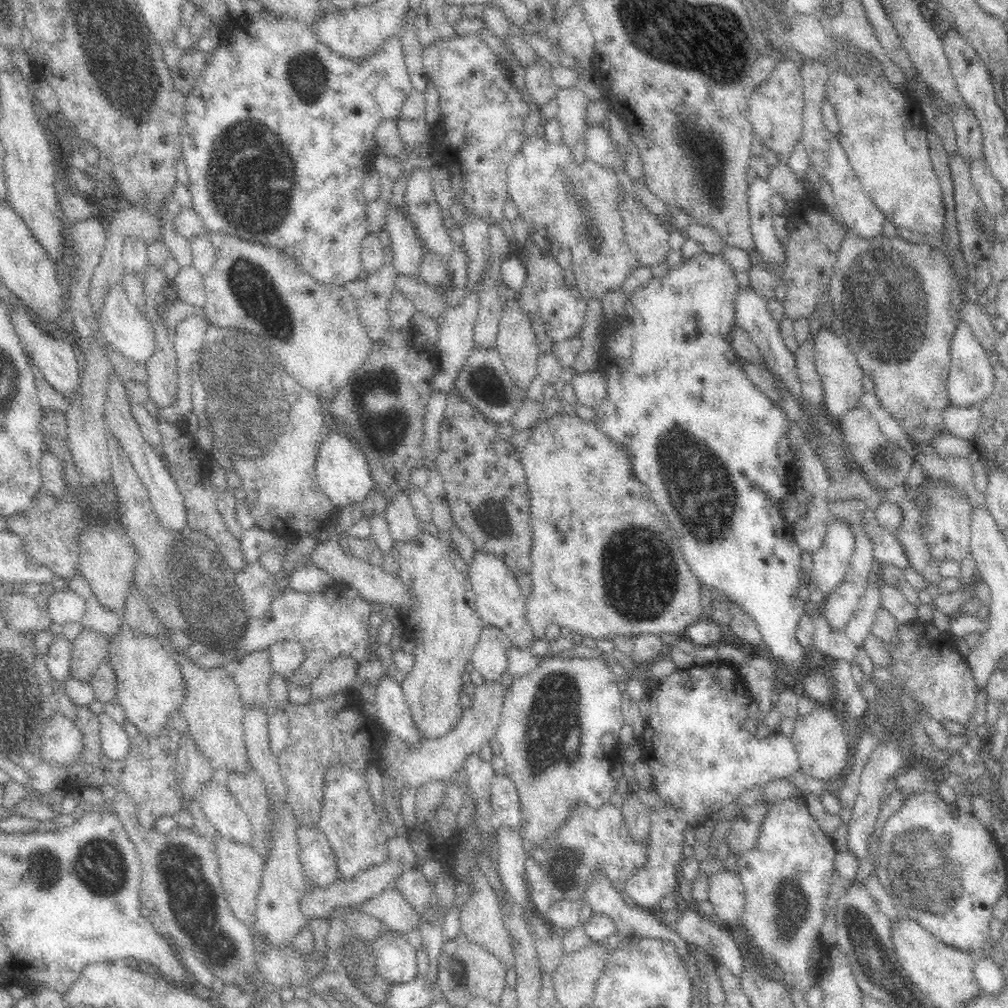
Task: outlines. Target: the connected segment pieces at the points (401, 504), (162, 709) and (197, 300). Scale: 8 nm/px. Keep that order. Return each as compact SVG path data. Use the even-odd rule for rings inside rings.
M399 492L393 501L388 502L384 515L387 518L387 523L394 542L412 541L422 529L407 492Z
M122 620L116 636L109 638L106 655L116 681L115 699L124 709L127 722L154 736L168 725L170 715L179 710L185 696L180 668L161 643L157 635L139 632Z
M193 265L179 269L175 281L171 283L171 288L172 294L181 301L184 300L195 307L205 308L206 289L203 285L203 278Z

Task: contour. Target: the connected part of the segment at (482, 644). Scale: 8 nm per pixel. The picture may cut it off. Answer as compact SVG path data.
M485 625L474 648L470 667L477 670L485 681L498 681L502 672L507 672L507 654L512 648L511 640L499 628Z

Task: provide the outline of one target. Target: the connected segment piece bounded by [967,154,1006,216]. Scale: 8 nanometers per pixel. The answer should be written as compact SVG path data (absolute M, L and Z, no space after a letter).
M982 154L982 156L967 162L972 185L974 185L974 189L976 189L989 215L1002 215L1006 211L1004 207L1005 190L990 170L987 160Z

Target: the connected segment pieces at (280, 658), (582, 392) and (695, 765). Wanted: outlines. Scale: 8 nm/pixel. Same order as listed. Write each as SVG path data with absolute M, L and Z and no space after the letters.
M280 641L270 645L267 652L272 672L291 684L292 677L304 662L304 647L296 641Z
M600 370L586 371L572 375L568 384L576 394L577 403L590 409L596 408L606 397L606 379Z
M721 660L717 662L712 662L710 664L704 664L702 666L694 665L689 668L680 669L676 667L672 673L668 676L662 678L659 681L659 688L652 691L650 695L650 706L649 706L649 716L645 722L645 727L643 733L640 736L640 760L644 761L650 767L650 770L653 774L653 788L652 792L658 794L659 798L666 800L670 806L674 804L673 807L669 809L663 809L662 812L651 813L651 829L649 834L649 842L647 848L647 862L645 867L641 868L640 871L636 871L629 876L627 882L625 883L625 890L632 901L636 903L636 907L641 907L649 911L657 911L660 901L667 895L676 895L678 890L678 876L681 874L682 858L685 858L684 853L682 853L682 830L688 827L698 827L703 825L710 818L712 813L718 813L724 808L727 804L734 802L738 796L748 793L751 794L750 790L753 790L755 787L763 787L767 782L770 782L774 779L783 779L790 778L796 771L799 770L798 764L798 755L790 737L785 735L776 734L776 737L766 738L766 739L755 739L752 734L748 734L748 731L742 727L743 720L747 718L747 708L751 704L752 700L748 697L748 689L746 688L743 676L739 673L739 669L732 667L730 664L726 664Z

